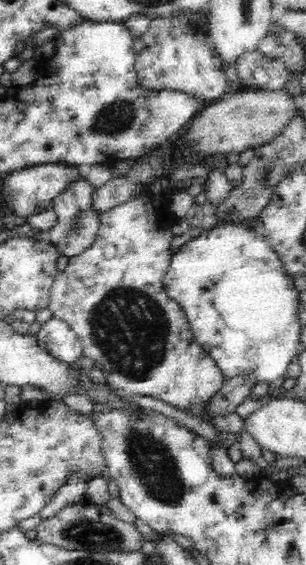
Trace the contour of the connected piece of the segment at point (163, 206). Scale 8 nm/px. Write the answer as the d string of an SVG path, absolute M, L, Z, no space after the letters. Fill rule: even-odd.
M149 186L142 188L138 194L134 194L134 198L127 199L126 202L119 203L118 206L114 206L114 208L98 215L99 226L98 230L95 231L94 242L86 250L82 251L82 254L76 254L69 258L67 266L63 270L56 272L47 308L50 310L52 317L56 317L56 319L60 319L60 321L70 325L70 328L78 335L78 339L82 343L83 356L92 359L94 365L104 371L107 382L114 389L140 396L152 396L152 398L158 398L158 400L182 411L190 411L197 405L208 403L220 391L225 379L222 377L222 372L218 369L216 362L205 353L202 346L195 342L182 307L166 294L163 278L168 270L170 259L173 257L172 252L170 252L170 242L175 237L172 234L172 226L174 226L176 217L172 213L170 193L165 194L164 198L158 198L158 196L150 196L149 189Z

